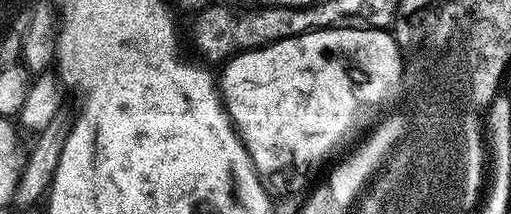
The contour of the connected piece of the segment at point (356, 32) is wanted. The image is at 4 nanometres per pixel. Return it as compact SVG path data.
M341 24L270 42L257 50L241 50L223 63L224 75L219 75L218 85L224 106L254 168L273 195L307 191L312 170L318 169L331 156L332 149L348 133L353 133L352 110L364 106L364 102L376 105L376 98L391 99L395 90L397 93L401 89L405 59L400 56L402 49L387 29Z

